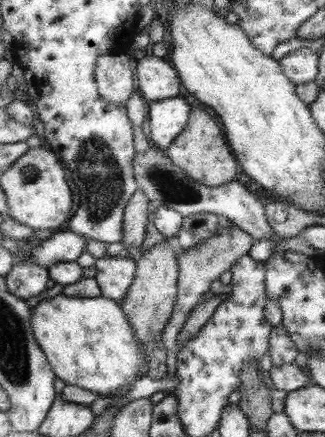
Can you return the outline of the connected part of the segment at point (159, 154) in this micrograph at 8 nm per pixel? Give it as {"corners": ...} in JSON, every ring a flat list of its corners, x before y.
{"corners":[[154,145,146,153,140,152,134,157,134,174,139,189,144,190,150,200,158,200,161,206,176,210,184,218,198,214,216,214,244,230,256,242,264,238,272,240,276,245,282,240,275,236,261,199,238,180,217,187,206,186,192,179,182,167,176,165,165,149]]}

